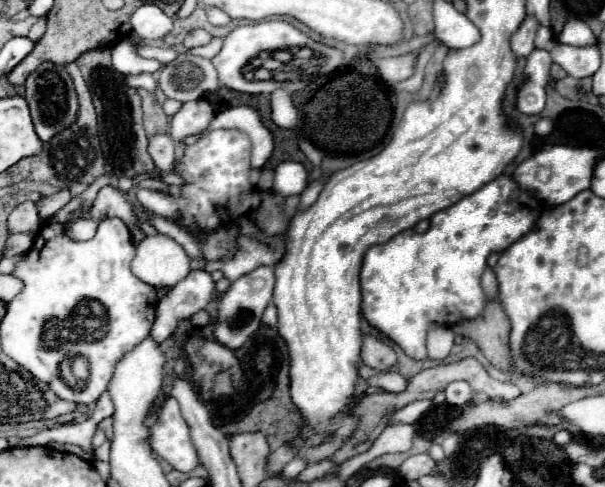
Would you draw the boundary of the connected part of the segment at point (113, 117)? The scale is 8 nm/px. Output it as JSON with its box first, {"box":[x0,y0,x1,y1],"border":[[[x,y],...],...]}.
{"box":[77,50,155,178],"border":[[[89,50],[83,54],[77,64],[81,66],[83,78],[93,94],[93,102],[99,116],[101,126],[101,144],[103,154],[113,166],[113,174],[135,178],[143,172],[155,172],[153,158],[147,152],[147,136],[143,130],[143,112],[141,112],[141,98],[135,88],[127,86],[125,78],[111,68],[111,54],[109,50]]]}

